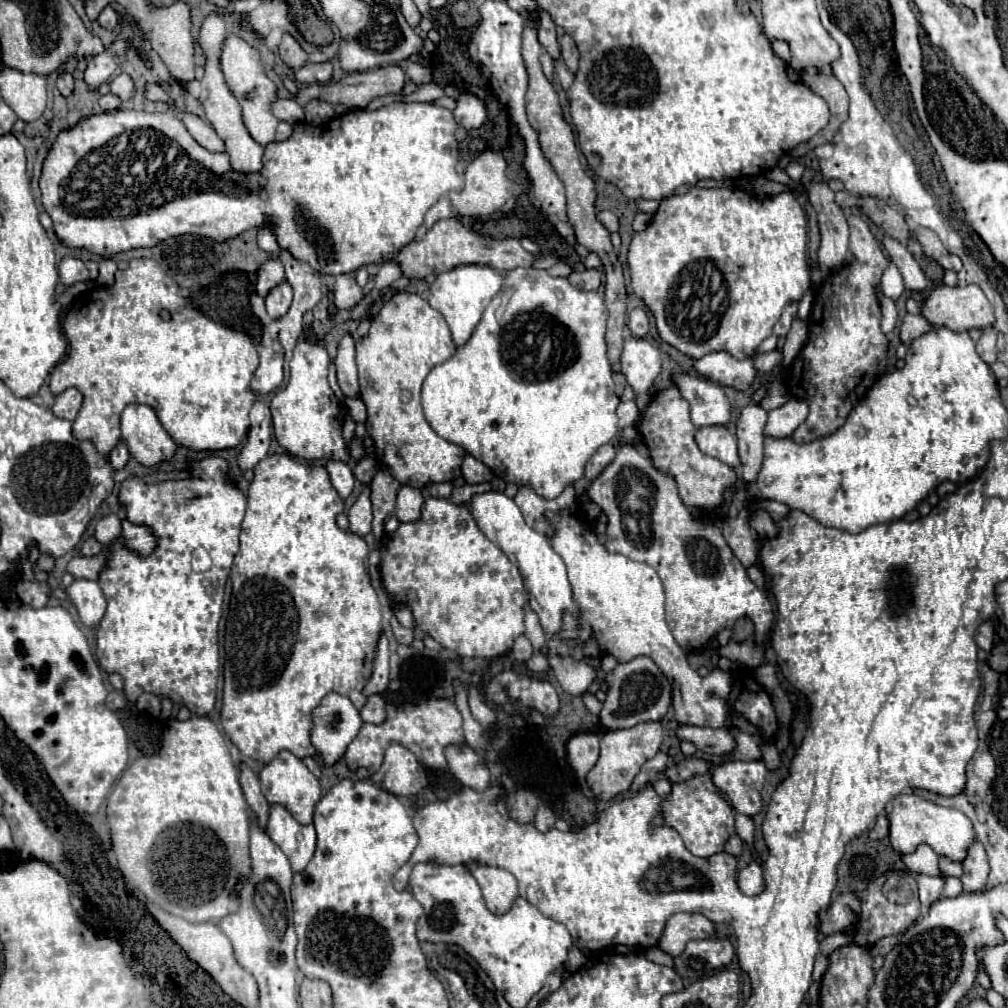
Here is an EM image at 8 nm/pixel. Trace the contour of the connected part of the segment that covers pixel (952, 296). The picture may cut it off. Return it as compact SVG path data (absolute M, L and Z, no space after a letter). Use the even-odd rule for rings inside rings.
M937 285L929 291L925 301L921 303L921 315L933 327L947 327L951 331L969 331L973 327L987 327L993 323L993 307L983 295L979 285Z

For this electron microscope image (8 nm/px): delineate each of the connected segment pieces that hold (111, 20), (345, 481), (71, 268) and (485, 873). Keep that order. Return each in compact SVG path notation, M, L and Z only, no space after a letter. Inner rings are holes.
M107 5L107 7L101 11L101 15L99 15L99 25L101 25L103 29L109 29L109 31L115 29L115 25L117 25L117 13L115 13L113 7Z
M327 459L325 467L327 467L329 475L331 475L331 485L335 487L339 497L347 499L349 493L353 491L353 483L355 483L351 467L345 461L339 461L339 459Z
M63 257L61 263L59 263L59 281L69 287L73 283L79 283L79 281L87 281L89 277L89 271L87 267L83 265L81 259L77 257Z
M479 865L473 871L473 877L483 891L489 911L501 915L511 909L513 901L517 899L517 879L509 871L491 865Z

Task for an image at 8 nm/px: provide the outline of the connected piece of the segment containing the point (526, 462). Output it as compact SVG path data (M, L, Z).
M535 267L511 269L505 277L505 285L501 287L501 293L497 293L497 297L493 297L493 301L483 311L483 317L477 323L471 339L463 347L457 347L455 355L449 361L433 367L429 375L425 377L423 391L421 391L421 405L423 405L427 423L433 427L437 435L463 447L475 459L483 461L505 483L529 485L545 499L557 497L567 485L583 477L583 469L587 461L591 459L591 455L601 445L611 443L619 431L617 415L615 415L619 399L615 395L613 373L611 373L611 365L609 365L607 349L605 349L605 325L607 325L607 309L605 309L603 297L597 291L575 289L565 277L551 277L545 269L535 269Z

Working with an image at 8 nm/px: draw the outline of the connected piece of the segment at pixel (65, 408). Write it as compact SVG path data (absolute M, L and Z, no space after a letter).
M71 387L71 389L63 391L61 395L57 395L55 405L53 405L51 411L53 411L57 417L61 417L61 419L73 421L73 419L77 417L79 409L81 409L81 403L83 403L83 395L81 395L75 387Z

